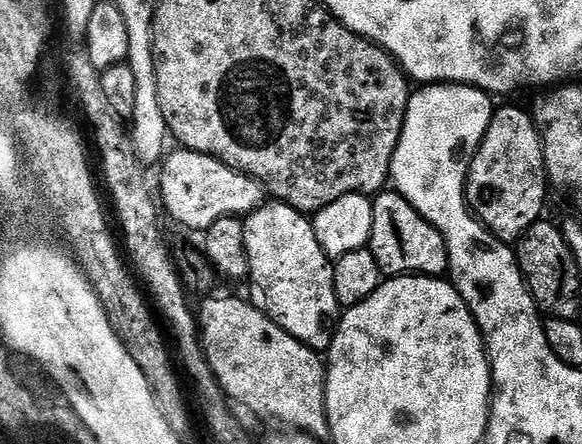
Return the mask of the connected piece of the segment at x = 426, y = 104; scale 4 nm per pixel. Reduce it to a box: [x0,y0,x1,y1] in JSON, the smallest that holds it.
[390,84,496,211]

